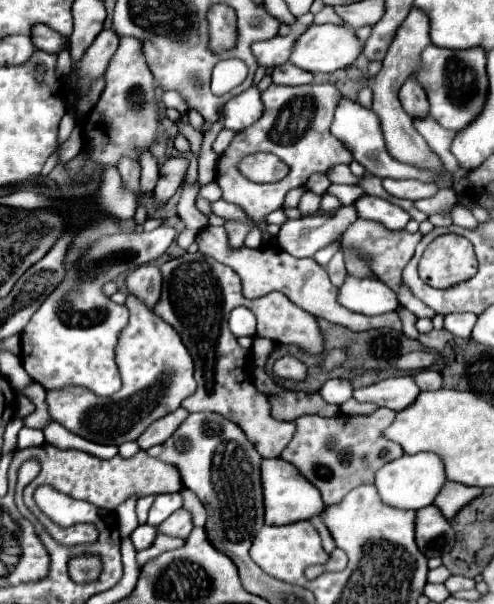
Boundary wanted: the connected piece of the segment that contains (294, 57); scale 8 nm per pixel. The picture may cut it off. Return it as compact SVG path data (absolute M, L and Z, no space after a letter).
M311 24L297 38L289 62L305 72L335 72L339 68L347 68L361 54L361 42L355 38L353 30L337 24Z

